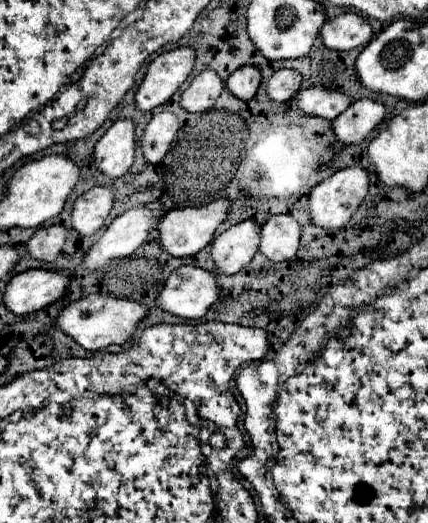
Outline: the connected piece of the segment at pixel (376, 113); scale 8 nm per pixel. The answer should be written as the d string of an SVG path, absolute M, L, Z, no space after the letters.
M370 99L354 101L340 117L332 121L332 131L340 143L358 145L372 133L372 129L376 129L384 113L386 109L378 101Z

